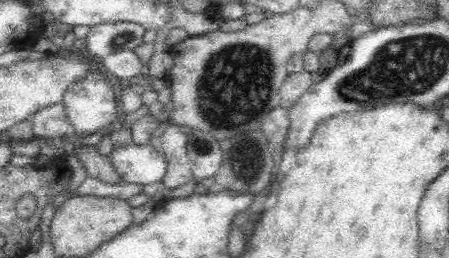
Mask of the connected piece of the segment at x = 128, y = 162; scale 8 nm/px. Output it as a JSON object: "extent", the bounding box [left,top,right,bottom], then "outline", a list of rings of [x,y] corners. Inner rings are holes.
{"extent":[108,144,166,183],"outline":[[[151,144],[143,146],[125,145],[113,149],[108,156],[111,165],[117,170],[124,183],[161,183],[166,172],[166,161],[163,154],[155,151]]]}

